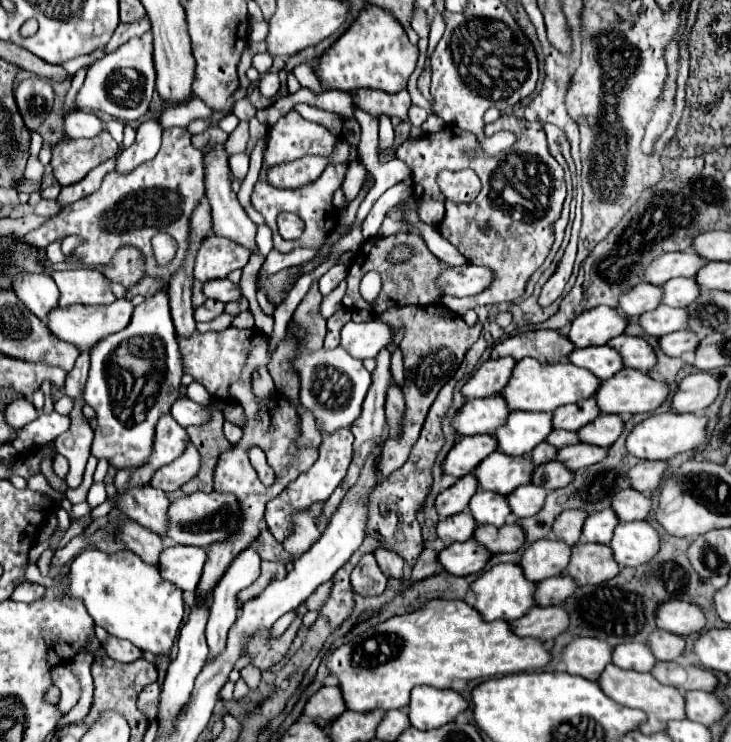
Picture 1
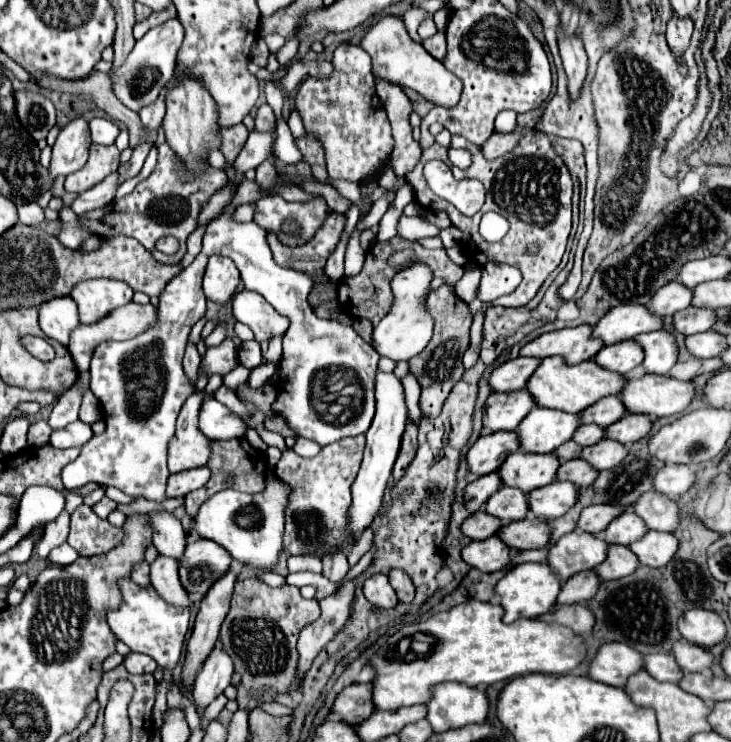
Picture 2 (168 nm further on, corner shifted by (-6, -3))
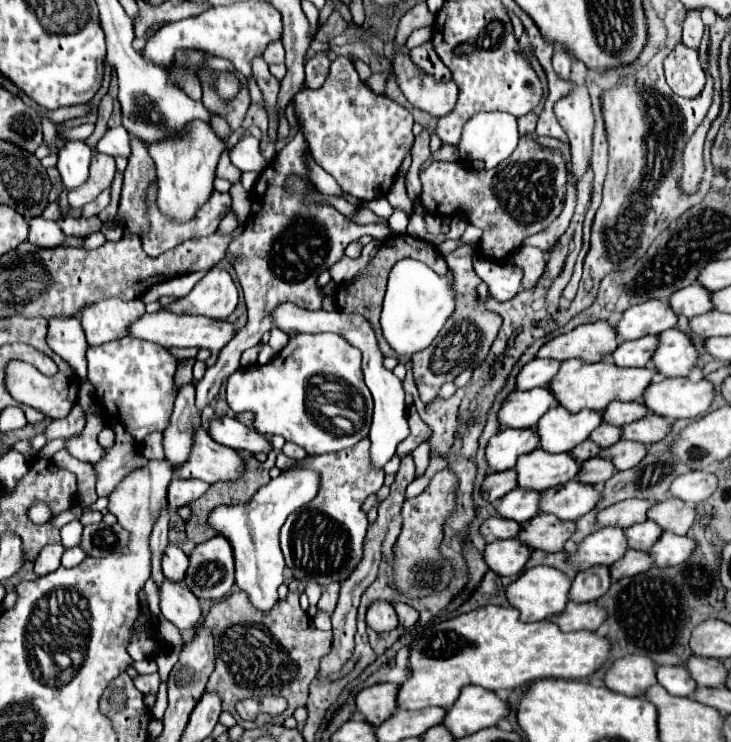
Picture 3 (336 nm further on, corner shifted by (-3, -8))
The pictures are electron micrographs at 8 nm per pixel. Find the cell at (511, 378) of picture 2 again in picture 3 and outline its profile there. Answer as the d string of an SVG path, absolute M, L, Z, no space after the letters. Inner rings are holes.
M533 359L529 361L521 373L517 375L517 389L527 391L533 387L545 387L551 377L555 377L555 371L559 371L561 361L557 359Z

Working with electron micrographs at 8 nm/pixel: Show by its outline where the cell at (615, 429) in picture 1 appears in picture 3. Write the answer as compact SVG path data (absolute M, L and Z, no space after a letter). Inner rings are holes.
M647 415L635 423L629 423L623 427L623 439L631 439L631 441L641 441L645 445L657 443L661 439L665 439L671 431L673 421L661 417L661 415Z

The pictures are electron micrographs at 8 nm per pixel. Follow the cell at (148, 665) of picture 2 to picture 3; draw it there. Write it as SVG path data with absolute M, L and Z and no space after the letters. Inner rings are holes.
M157 673L155 675L137 675L135 677L135 687L145 695L149 695L149 693L155 695L157 689L159 689L159 683L161 683L161 679L159 679Z

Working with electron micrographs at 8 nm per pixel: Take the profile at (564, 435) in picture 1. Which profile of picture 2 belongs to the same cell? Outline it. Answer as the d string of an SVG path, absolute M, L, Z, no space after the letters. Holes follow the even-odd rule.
M588 424L588 426L580 426L578 432L574 432L572 440L580 446L592 446L596 442L600 442L604 438L604 428L596 426L596 424Z

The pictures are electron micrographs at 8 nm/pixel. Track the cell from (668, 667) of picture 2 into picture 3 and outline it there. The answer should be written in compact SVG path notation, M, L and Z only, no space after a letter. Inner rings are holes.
M657 667L657 681L671 693L679 697L691 697L697 689L697 683L687 673L685 667Z

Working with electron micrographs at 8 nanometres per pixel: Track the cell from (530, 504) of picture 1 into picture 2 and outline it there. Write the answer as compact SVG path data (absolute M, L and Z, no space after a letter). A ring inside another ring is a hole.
M552 482L528 494L528 506L540 520L550 520L566 514L578 498L578 486L572 482Z

